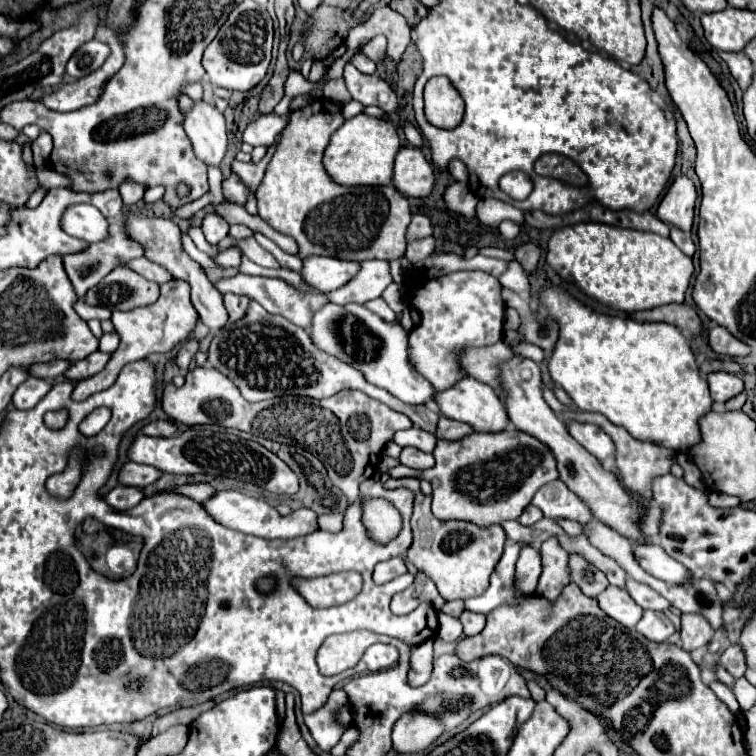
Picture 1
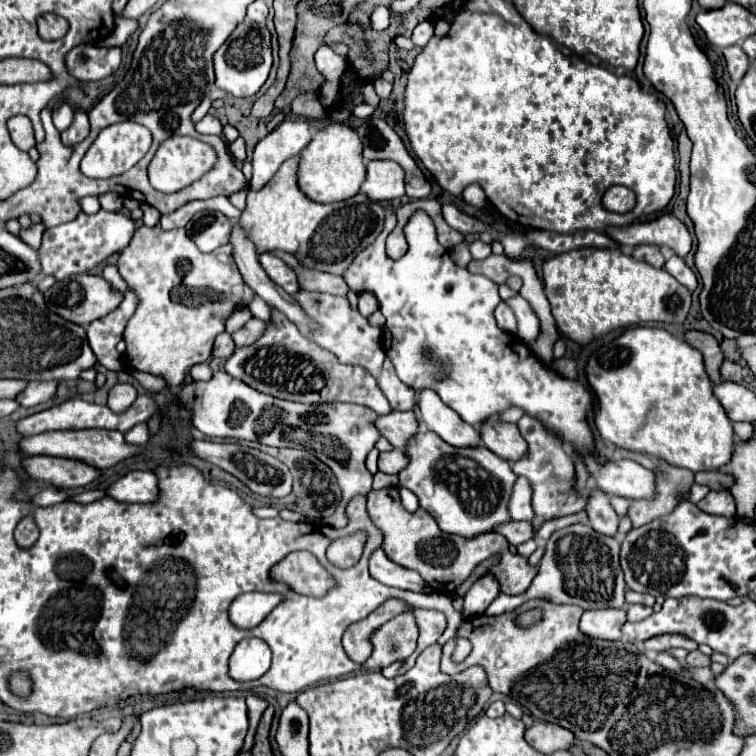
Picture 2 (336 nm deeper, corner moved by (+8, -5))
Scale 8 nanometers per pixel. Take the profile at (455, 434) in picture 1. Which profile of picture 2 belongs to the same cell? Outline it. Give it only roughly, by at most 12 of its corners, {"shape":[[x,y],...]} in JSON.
{"shape":[[392,410],[376,428],[394,448],[416,434],[414,412]]}

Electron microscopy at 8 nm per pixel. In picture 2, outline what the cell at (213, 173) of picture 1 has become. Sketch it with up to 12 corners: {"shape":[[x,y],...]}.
{"shape":[[258,296],[248,304],[252,316],[272,320],[272,310]]}

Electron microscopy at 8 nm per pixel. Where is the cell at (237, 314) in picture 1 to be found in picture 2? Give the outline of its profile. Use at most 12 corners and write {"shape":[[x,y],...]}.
{"shape":[[250,318],[232,334],[236,346],[248,346],[264,334],[264,322]]}

